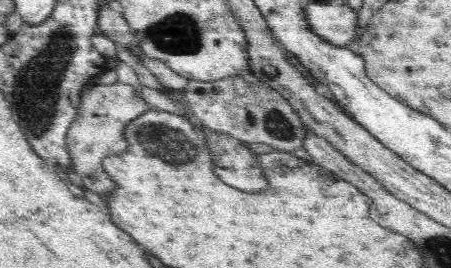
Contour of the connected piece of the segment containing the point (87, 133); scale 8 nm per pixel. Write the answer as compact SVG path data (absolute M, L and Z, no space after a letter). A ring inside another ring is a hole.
M116 82L110 85L96 85L82 92L75 121L67 132L66 143L71 155L76 174L81 178L84 189L89 189L99 195L114 191L115 182L102 167L103 159L109 155L118 155L128 150L125 139L127 124L142 116L153 106L147 104L137 94L137 87Z

